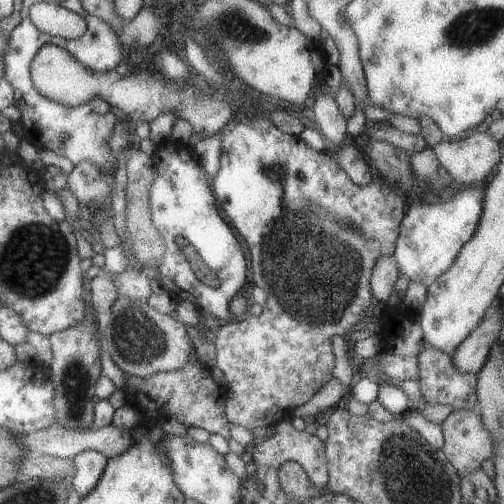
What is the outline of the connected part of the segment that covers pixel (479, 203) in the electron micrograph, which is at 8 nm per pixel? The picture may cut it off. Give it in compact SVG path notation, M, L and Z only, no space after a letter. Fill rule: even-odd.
M470 186L458 189L460 194L452 200L439 204L422 204L420 201L405 213L393 255L399 274L408 280L428 284L437 279L454 264L464 244L474 236L482 214L484 192L482 188Z

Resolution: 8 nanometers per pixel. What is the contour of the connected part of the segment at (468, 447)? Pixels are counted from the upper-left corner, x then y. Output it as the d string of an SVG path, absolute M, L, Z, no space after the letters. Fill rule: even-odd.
M456 409L446 417L446 420L440 426L445 436L444 454L454 465L461 478L474 472L476 469L480 469L484 460L495 457L495 440L483 423L483 416L480 410Z

